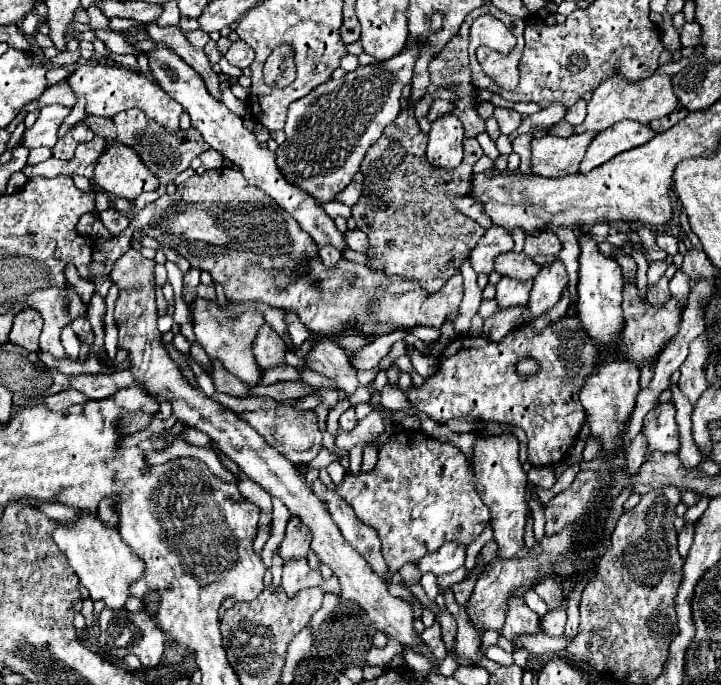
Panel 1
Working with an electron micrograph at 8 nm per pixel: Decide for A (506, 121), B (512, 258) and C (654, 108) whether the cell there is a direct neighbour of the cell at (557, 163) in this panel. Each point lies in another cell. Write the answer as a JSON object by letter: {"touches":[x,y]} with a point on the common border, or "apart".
{"A":"apart","B":"apart","C":{"touches":[585,132]}}

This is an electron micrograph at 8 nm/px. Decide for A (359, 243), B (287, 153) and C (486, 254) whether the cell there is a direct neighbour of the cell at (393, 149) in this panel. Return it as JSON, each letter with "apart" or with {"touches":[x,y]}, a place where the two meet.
{"A":{"touches":[366,236]},"B":{"touches":[377,140]},"C":{"touches":[476,243]}}

